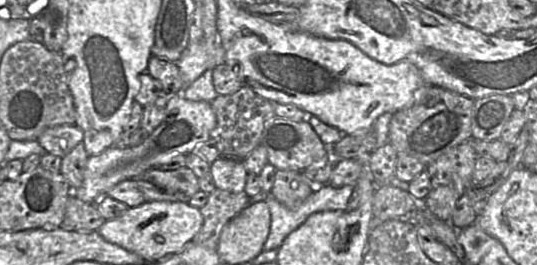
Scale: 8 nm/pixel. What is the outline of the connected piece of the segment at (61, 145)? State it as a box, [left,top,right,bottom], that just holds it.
[37,125,83,158]

